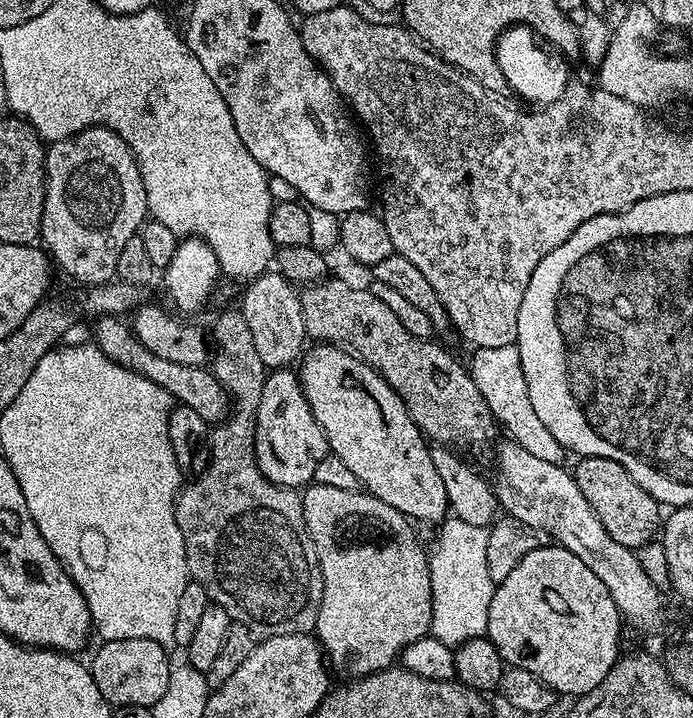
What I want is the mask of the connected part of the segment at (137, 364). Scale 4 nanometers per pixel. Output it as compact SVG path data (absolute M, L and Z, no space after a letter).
M101 316L95 321L95 324L94 343L102 350L102 354L106 354L106 358L124 365L125 368L131 368L139 376L144 376L150 382L162 386L162 390L166 390L177 405L195 410L198 414L202 414L202 418L206 421L220 422L229 415L228 392L207 367L178 366L178 362L166 362L166 358L158 358L158 354L150 354L150 350L146 350L146 346L138 342L131 327L121 317Z

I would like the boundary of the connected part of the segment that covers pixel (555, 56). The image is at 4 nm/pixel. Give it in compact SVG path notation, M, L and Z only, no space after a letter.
M512 25L499 36L496 43L496 61L502 70L505 85L520 96L536 102L538 106L547 106L560 101L570 83L567 59L559 52L544 47L531 28L524 25Z

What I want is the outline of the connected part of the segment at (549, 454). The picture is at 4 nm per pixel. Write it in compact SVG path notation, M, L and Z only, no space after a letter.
M515 344L486 346L475 349L471 354L473 356L470 371L474 386L478 386L482 398L486 398L486 406L490 406L497 425L503 431L504 428L508 431L507 439L522 446L522 450L528 451L529 454L543 458L545 462L563 465L566 450L558 442L558 438L554 438L554 434L550 434L550 430L546 430L546 426L542 426L534 406L530 403L530 386L526 386L526 374L522 374L522 358Z

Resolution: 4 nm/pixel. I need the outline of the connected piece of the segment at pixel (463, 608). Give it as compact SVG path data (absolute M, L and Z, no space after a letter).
M456 517L445 519L436 544L429 555L431 570L431 626L429 633L451 648L488 631L490 598L495 584L486 568L488 528L462 522Z

